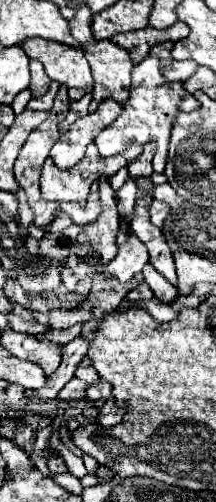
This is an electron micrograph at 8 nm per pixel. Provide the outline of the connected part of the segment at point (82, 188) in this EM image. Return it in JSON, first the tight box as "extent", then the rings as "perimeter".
{"extent":[41,144,137,206],"perimeter":[[[89,144],[87,152],[85,152],[85,158],[79,164],[75,164],[71,170],[59,170],[51,160],[45,160],[45,166],[43,166],[43,172],[41,172],[41,194],[43,194],[45,200],[51,200],[51,202],[79,202],[81,206],[85,206],[87,196],[89,196],[89,188],[97,178],[117,174],[119,168],[127,166],[135,158],[137,158],[137,154],[133,154],[131,148],[125,154],[103,158],[97,152],[97,146]]]}

